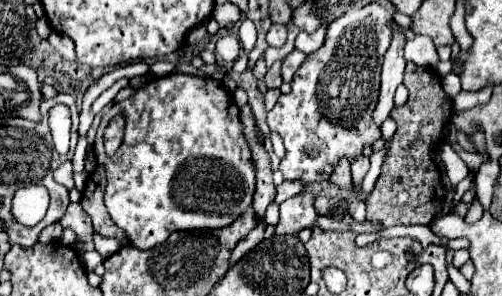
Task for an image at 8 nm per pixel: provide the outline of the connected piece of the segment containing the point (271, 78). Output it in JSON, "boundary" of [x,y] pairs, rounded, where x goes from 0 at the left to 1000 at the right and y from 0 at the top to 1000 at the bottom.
{"boundary":[[[562,203],[546,209],[534,243],[530,243],[530,284],[534,297],[554,297],[562,284],[562,264],[558,264],[558,230],[562,230]]]}

